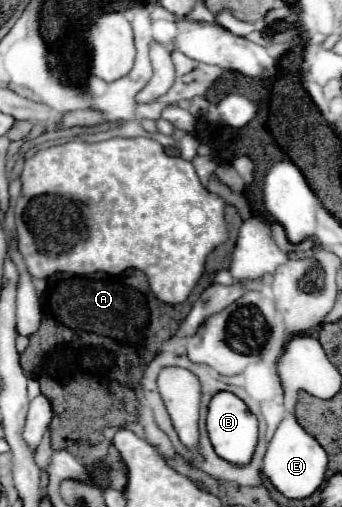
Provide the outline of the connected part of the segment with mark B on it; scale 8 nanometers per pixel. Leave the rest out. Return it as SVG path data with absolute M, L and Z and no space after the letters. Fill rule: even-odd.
M222 391L212 397L210 407L208 407L208 419L206 419L206 429L210 435L210 441L214 445L214 451L226 459L228 463L236 467L246 467L254 455L256 441L258 441L258 421L246 407L242 399L238 399L234 393Z

